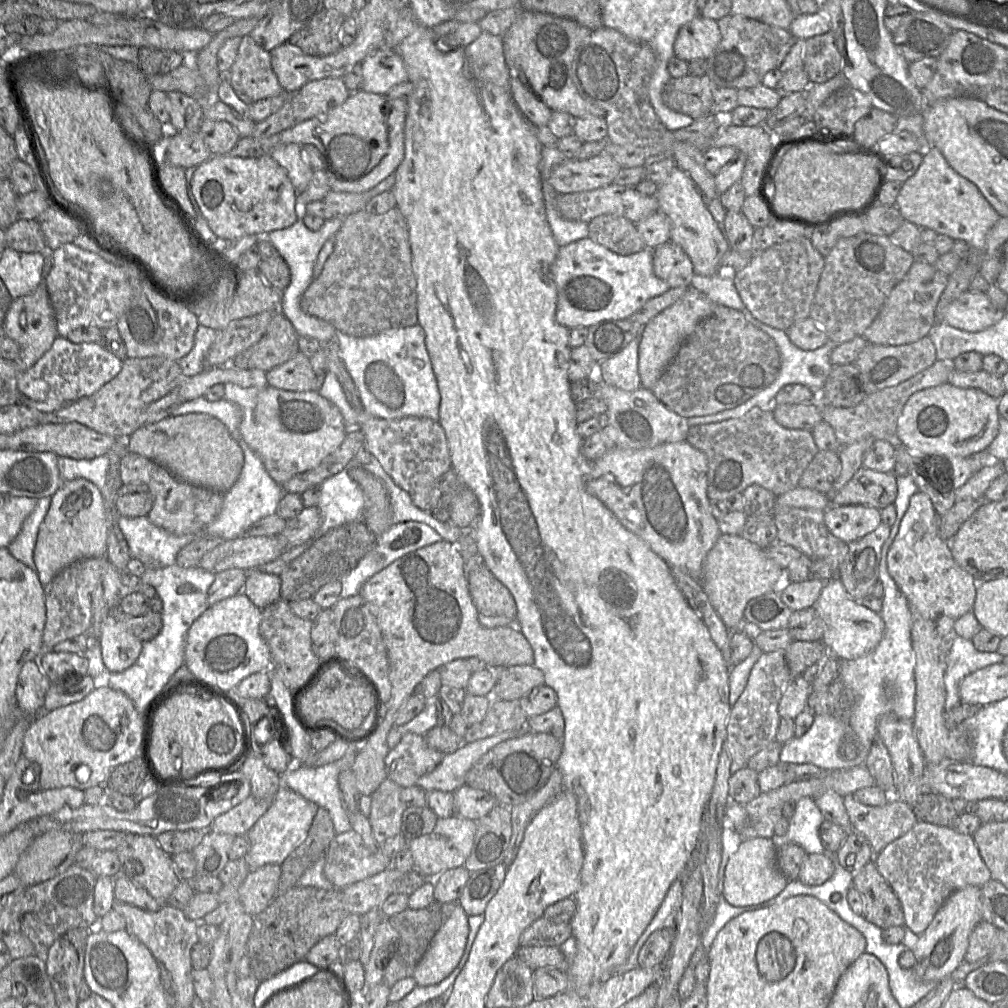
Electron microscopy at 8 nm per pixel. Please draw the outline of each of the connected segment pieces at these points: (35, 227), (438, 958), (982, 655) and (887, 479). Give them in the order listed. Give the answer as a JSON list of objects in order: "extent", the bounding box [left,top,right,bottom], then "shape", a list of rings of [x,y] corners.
[{"extent":[5,219,47,252],"shape":[[[36,219],[16,220],[5,229],[6,247],[19,252],[47,252],[40,225]]]},{"extent":[414,904,468,986],"shape":[[[457,904],[414,968],[417,986],[437,984],[453,971],[464,952],[468,931],[468,916]]]},{"extent":[945,636,1004,711],"shape":[[[954,636],[946,658],[945,711],[952,710],[961,703],[960,682],[969,674],[987,666],[1000,663],[1004,658],[999,652],[980,652],[971,640]]]},{"extent":[831,467,897,509],"shape":[[[861,467],[841,490],[831,497],[831,505],[863,505],[884,509],[897,497],[897,476]]]}]

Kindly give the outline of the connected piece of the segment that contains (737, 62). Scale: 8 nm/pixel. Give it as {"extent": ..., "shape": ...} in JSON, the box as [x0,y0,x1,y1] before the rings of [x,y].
{"extent":[706,14,793,89],"shape":[[[728,14],[716,20],[720,41],[706,59],[706,74],[716,88],[745,89],[761,84],[763,76],[778,68],[793,36],[788,29],[768,25],[741,15]]]}

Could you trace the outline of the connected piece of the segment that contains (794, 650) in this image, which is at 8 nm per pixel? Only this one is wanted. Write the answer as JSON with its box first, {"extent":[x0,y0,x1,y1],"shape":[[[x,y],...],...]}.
{"extent":[785,641,829,676],"shape":[[[793,641],[785,650],[785,658],[792,676],[802,675],[814,663],[829,655],[822,641]]]}

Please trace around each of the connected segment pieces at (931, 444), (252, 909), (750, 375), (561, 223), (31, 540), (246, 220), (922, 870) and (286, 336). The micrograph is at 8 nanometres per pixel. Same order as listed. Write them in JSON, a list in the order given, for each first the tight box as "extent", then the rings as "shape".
[{"extent":[896,382,999,465],"shape":[[[948,382],[918,391],[910,396],[902,409],[897,422],[896,438],[914,458],[941,457],[942,460],[925,461],[934,462],[932,465],[948,462],[945,458],[950,456],[969,457],[979,452],[986,452],[999,431],[997,402],[998,399],[979,389],[959,388]]]},{"extent":[238,864,281,917],"shape":[[[266,864],[250,870],[238,889],[246,913],[255,917],[268,906],[276,896],[280,877],[281,867],[277,864]]]},{"extent":[650,305,780,417],"shape":[[[715,305],[710,315],[700,321],[681,344],[673,360],[650,390],[668,409],[682,417],[712,415],[735,408],[766,389],[776,380],[780,368],[779,350],[768,334],[748,322],[739,310]]]},{"extent":[542,181,589,247],"shape":[[[543,181],[542,190],[547,220],[557,245],[559,247],[566,246],[572,242],[587,238],[589,223],[568,220],[559,214],[556,205],[558,193],[549,181]]]},{"extent":[8,497,51,571],"shape":[[[51,497],[37,499],[35,508],[23,522],[18,535],[8,546],[10,554],[15,559],[34,571],[36,571],[36,566],[33,560],[33,554],[37,541],[38,531],[49,510],[50,502]]]},{"extent":[191,156,301,241],"shape":[[[212,156],[197,167],[191,189],[212,232],[226,241],[289,228],[298,220],[301,208],[287,172],[271,156]]]},{"extent":[873,821,992,936],"shape":[[[917,821],[905,835],[888,844],[874,856],[873,861],[901,903],[905,919],[903,927],[909,928],[919,936],[928,928],[938,910],[953,892],[967,886],[981,887],[992,879],[972,836],[961,834],[954,828],[921,821]]]},{"extent":[249,311,300,372],"shape":[[[278,311],[262,339],[249,349],[249,369],[267,372],[287,362],[300,351],[298,337],[292,323]]]}]

